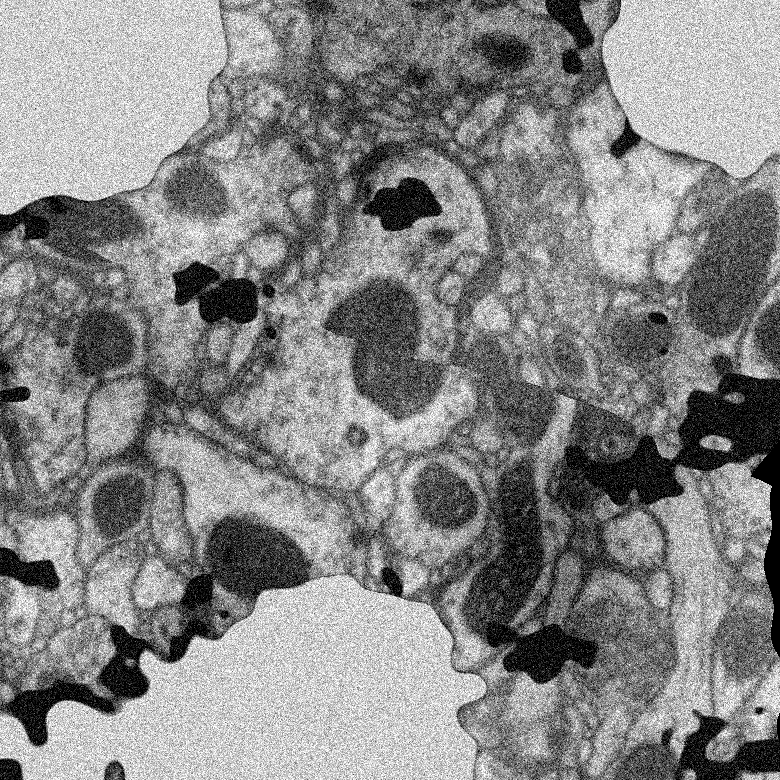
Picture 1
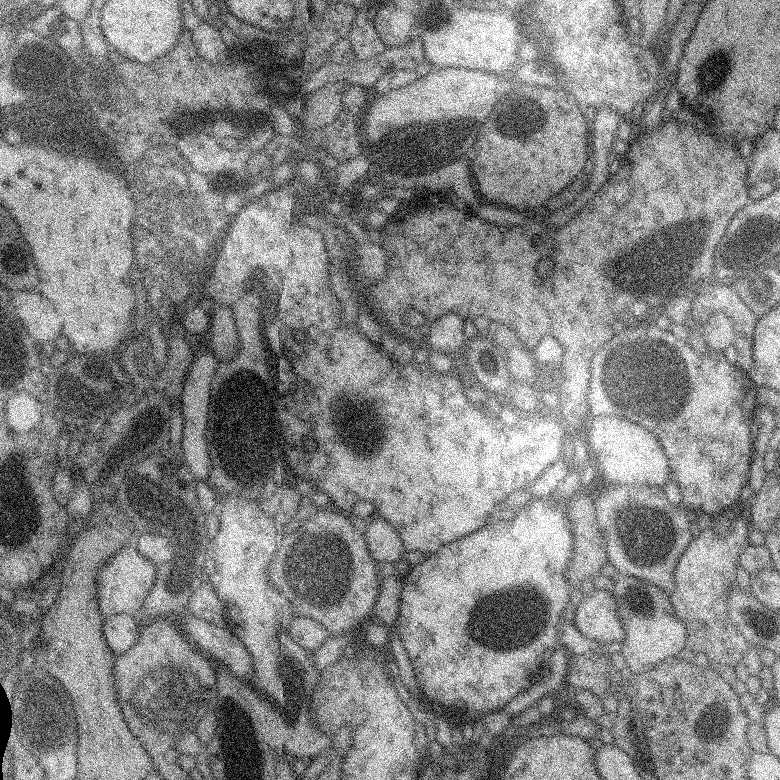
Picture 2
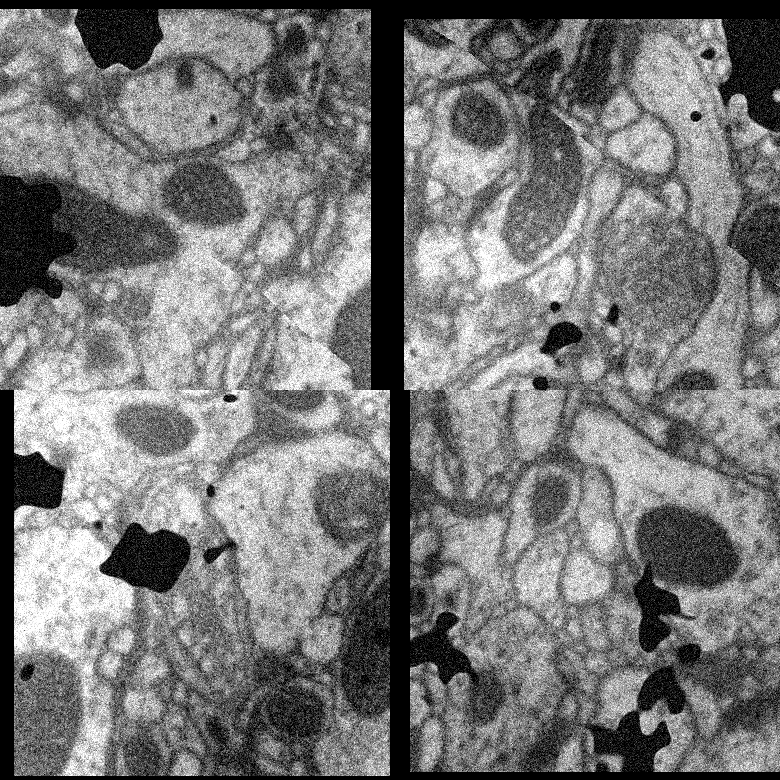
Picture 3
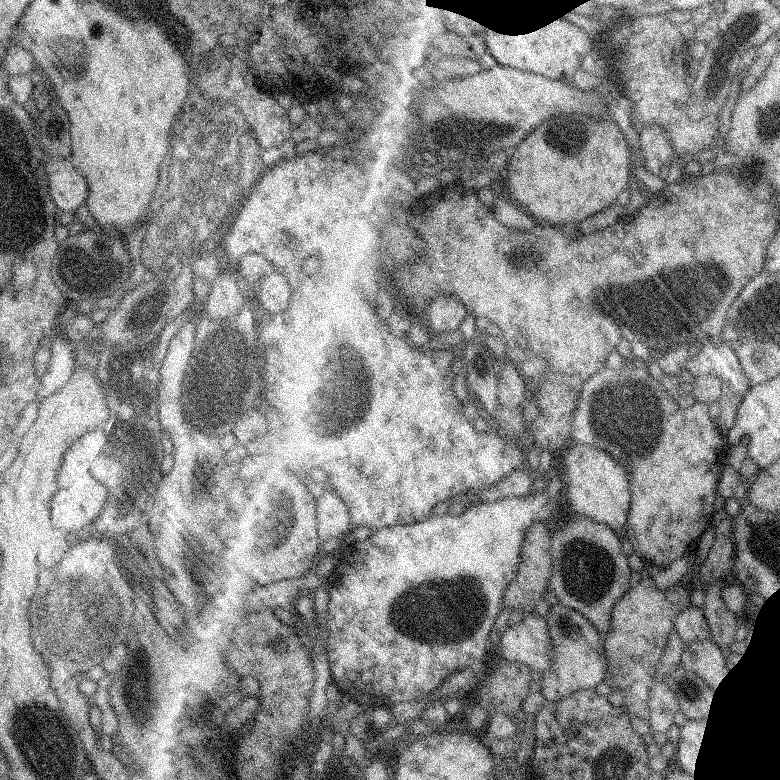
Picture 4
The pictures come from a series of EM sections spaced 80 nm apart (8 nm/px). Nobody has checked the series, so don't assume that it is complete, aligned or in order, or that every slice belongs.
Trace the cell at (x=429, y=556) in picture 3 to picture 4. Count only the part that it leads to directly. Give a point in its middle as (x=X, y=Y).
(x=691, y=624)

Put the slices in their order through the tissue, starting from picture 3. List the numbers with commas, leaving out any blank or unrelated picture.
3, 1, 4, 2

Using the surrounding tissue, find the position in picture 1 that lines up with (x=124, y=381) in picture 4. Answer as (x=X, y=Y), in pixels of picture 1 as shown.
(x=621, y=453)

